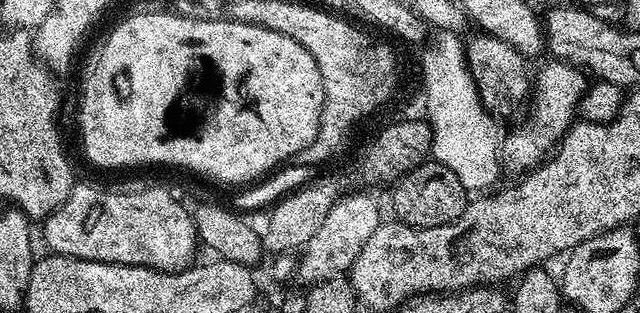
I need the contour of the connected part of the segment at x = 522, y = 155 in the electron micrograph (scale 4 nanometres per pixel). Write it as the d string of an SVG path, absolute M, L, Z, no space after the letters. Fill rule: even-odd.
M550 62L534 76L532 121L521 132L512 132L502 140L502 164L515 174L527 174L537 164L548 159L554 146L567 134L578 116L580 100L588 88L590 80L579 67L565 62Z

